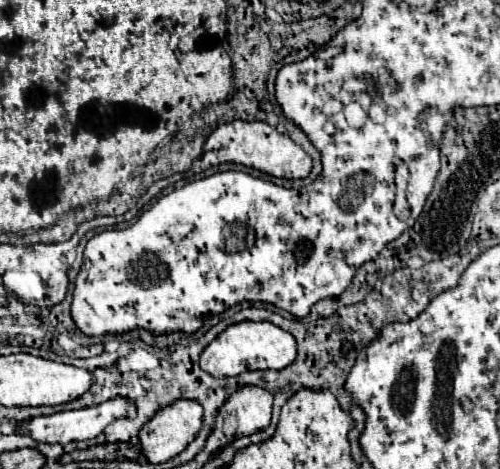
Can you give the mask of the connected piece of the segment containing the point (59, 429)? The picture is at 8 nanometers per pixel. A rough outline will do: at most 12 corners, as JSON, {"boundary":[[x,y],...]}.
{"boundary":[[114,397],[96,407],[60,411],[20,423],[44,443],[100,435],[134,405]]}

